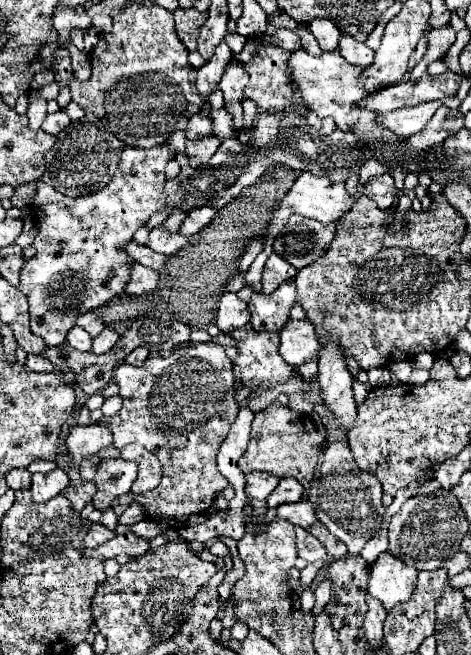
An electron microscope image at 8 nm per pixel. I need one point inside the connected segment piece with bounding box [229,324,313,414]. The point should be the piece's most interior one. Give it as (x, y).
(261, 374)

